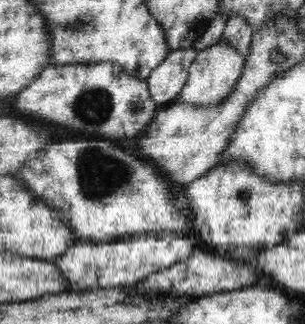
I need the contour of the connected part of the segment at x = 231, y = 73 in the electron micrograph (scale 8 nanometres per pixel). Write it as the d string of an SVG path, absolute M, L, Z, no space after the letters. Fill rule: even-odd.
M221 37L215 45L210 45L197 53L178 100L191 105L216 106L230 96L230 89L234 89L244 65L245 56L242 56L230 42L226 42L226 38Z

